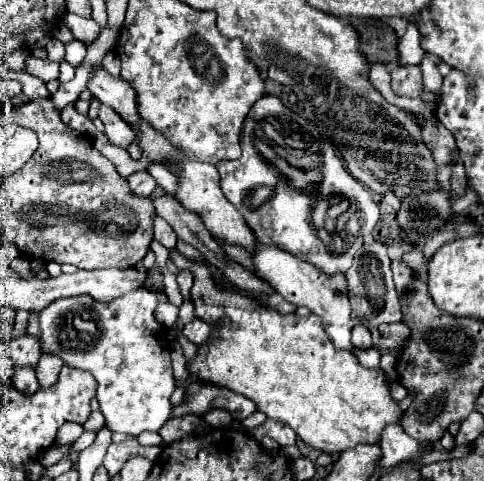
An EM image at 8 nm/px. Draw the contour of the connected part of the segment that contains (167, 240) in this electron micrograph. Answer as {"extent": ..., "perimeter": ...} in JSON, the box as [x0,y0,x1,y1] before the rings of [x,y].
{"extent":[153,215,177,252],"perimeter":[[[159,215],[153,218],[154,240],[161,243],[169,252],[176,249],[177,235],[171,226]]]}

